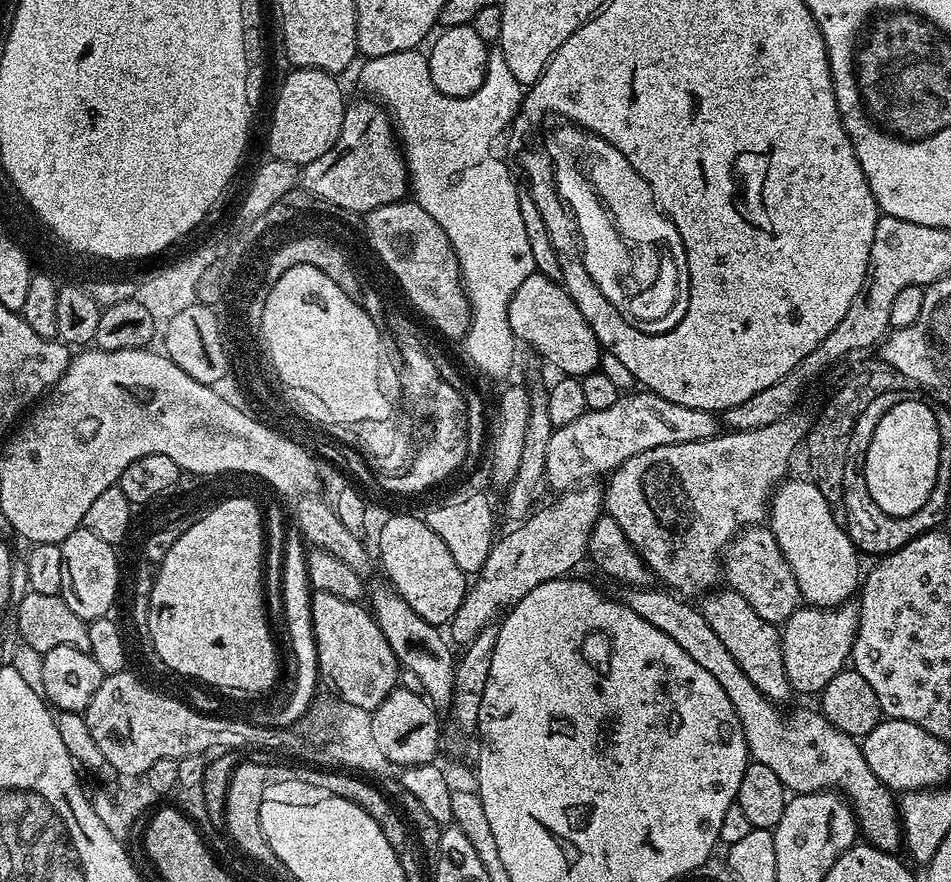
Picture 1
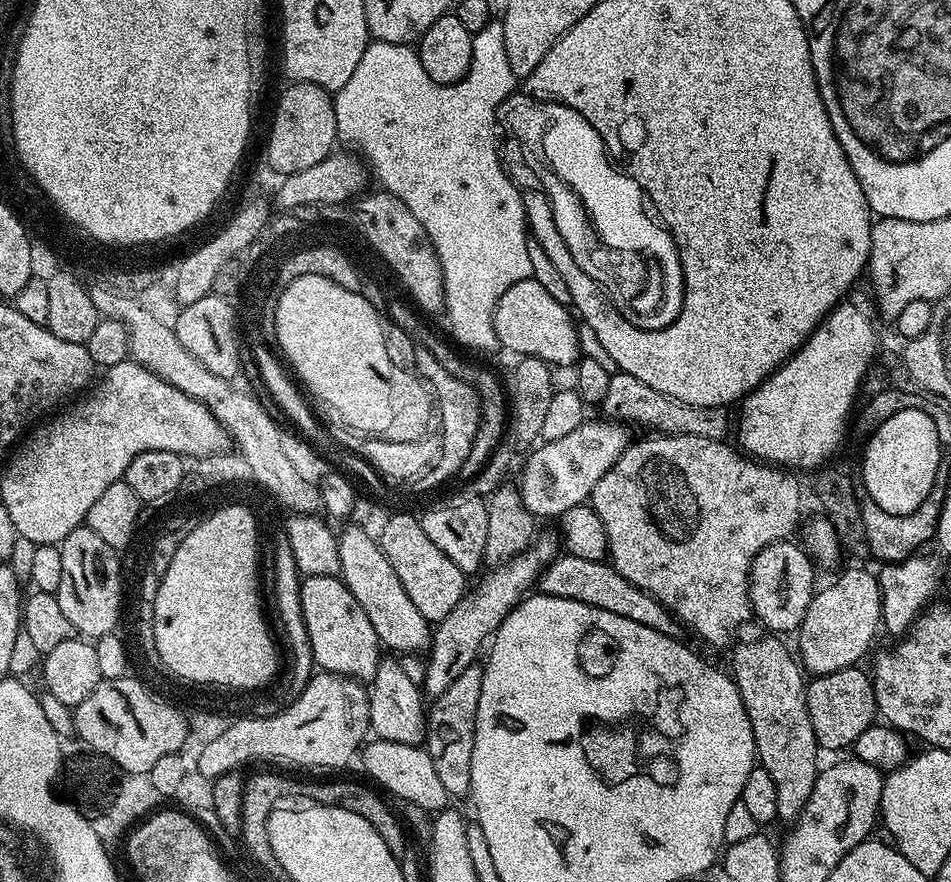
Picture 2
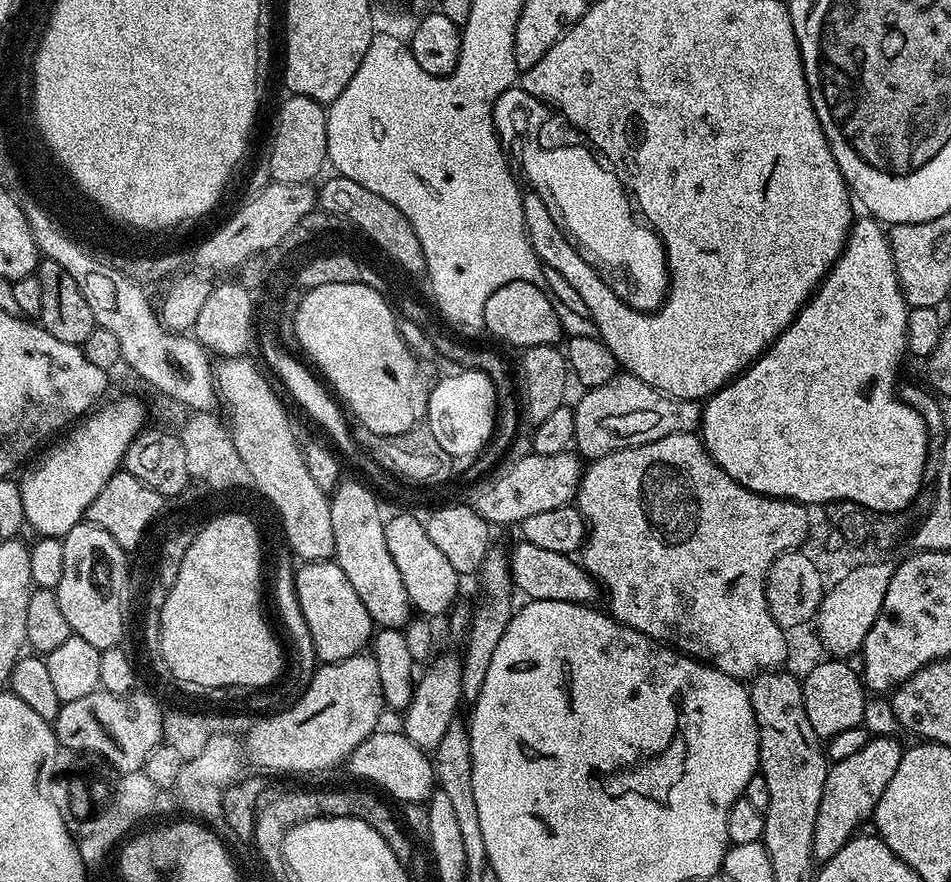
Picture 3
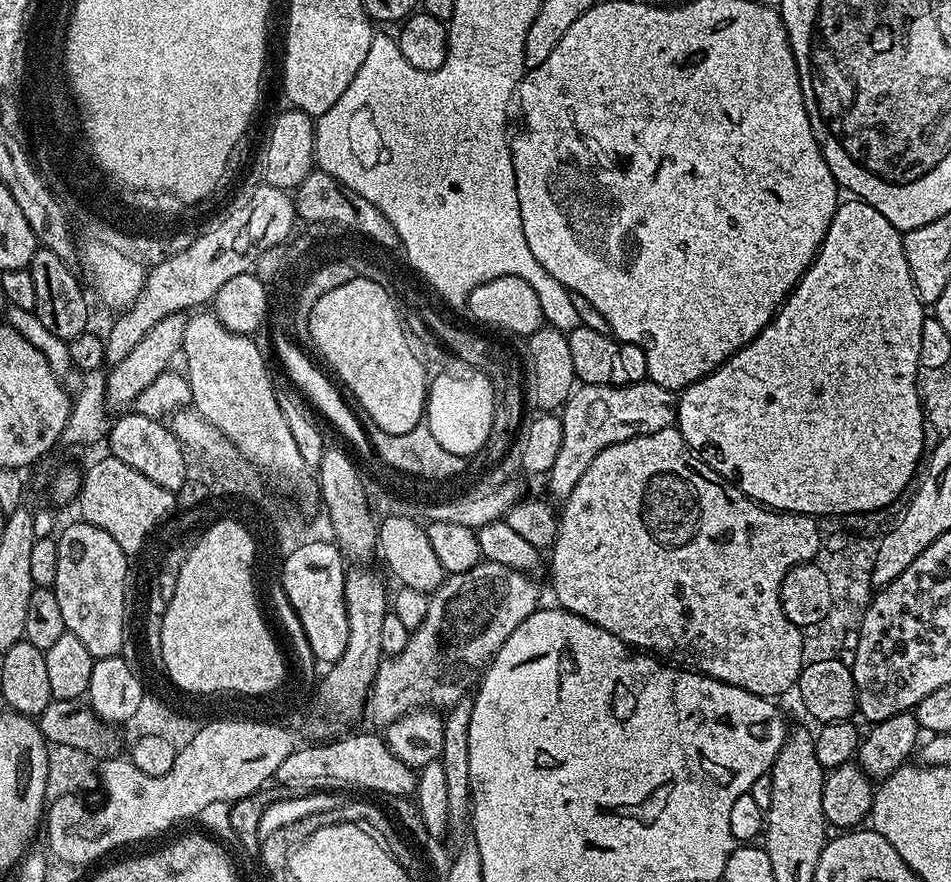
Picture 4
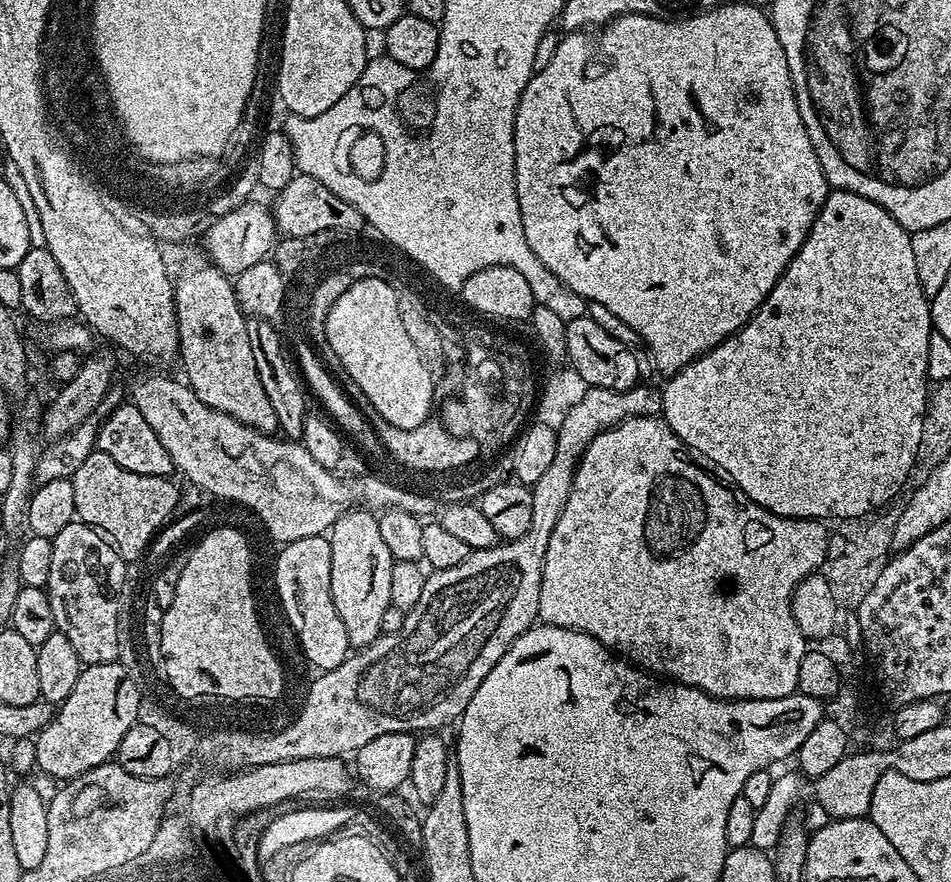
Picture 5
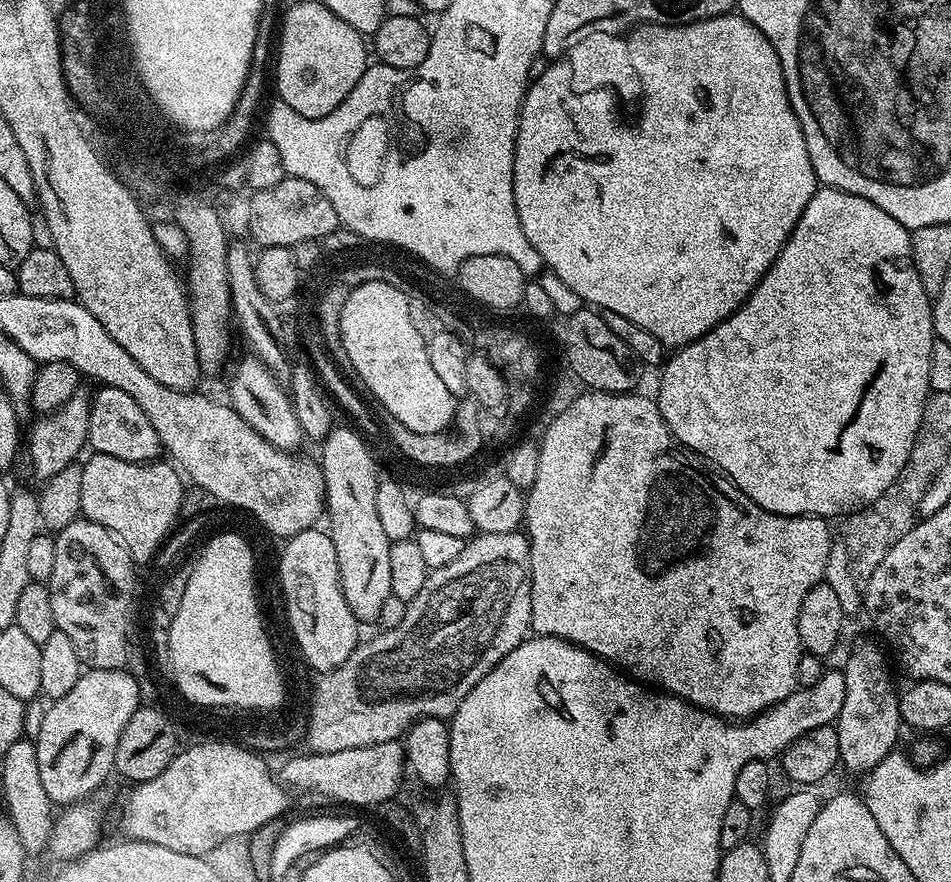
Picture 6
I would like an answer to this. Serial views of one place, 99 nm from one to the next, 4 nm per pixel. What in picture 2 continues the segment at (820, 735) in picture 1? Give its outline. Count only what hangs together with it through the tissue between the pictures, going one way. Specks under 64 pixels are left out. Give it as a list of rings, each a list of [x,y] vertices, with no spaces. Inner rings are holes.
[[[557,555],[541,572],[538,588],[545,596],[586,602],[586,606],[598,606],[598,610],[622,614],[622,618],[630,618],[630,622],[642,622],[642,626],[650,626],[650,630],[658,630],[667,636],[679,637],[682,632],[680,621],[672,613],[666,611],[653,596],[646,594],[646,590],[626,582],[626,578],[622,578],[622,574],[618,574],[618,570],[604,560]]]

